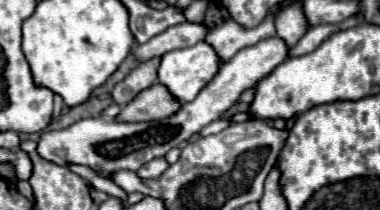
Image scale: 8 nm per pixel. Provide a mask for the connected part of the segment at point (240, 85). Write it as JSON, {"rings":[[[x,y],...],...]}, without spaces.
{"rings":[[[271,36],[255,46],[247,46],[239,50],[229,62],[225,62],[215,78],[197,94],[195,100],[185,102],[183,108],[157,122],[117,122],[117,120],[105,120],[105,118],[87,118],[81,122],[75,122],[73,126],[65,130],[55,130],[55,132],[43,132],[37,152],[41,158],[47,162],[53,162],[57,166],[67,166],[67,164],[83,164],[89,166],[95,174],[111,178],[111,174],[119,170],[131,170],[137,172],[145,162],[151,162],[153,158],[163,158],[171,148],[177,144],[189,140],[193,134],[197,134],[203,126],[209,122],[221,118],[237,100],[239,96],[253,88],[261,78],[265,78],[275,66],[287,60],[289,56],[289,46],[279,38]]]}

